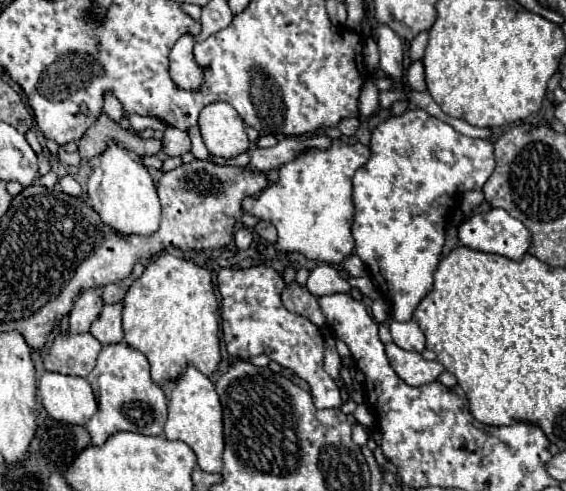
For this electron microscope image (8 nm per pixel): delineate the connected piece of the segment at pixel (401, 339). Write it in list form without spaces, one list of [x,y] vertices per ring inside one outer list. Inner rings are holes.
[[[392,321],[392,323],[390,323],[390,333],[392,333],[392,341],[394,341],[398,347],[406,349],[406,351],[422,353],[424,345],[426,345],[424,333],[422,333],[420,327],[416,325],[416,321],[406,321],[406,323]]]

